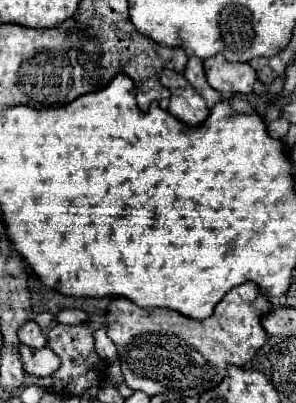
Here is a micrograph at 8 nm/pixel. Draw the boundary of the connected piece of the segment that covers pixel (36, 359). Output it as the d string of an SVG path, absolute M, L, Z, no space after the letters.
M48 346L42 350L26 348L26 370L30 370L30 374L40 378L52 376L52 372L56 372L58 366L60 366L60 360Z

